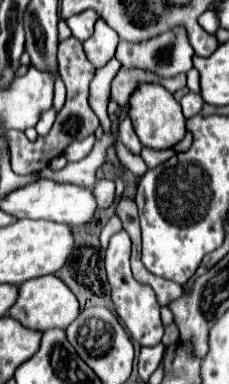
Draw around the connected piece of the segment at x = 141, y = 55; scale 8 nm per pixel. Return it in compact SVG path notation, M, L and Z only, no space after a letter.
M175 26L175 30L163 32L155 38L151 38L151 40L143 40L143 42L125 42L125 40L121 40L119 46L117 46L115 58L125 68L141 68L141 70L153 72L161 78L173 78L173 76L189 72L193 68L193 54L195 52L189 44L187 30L183 30L183 26Z

